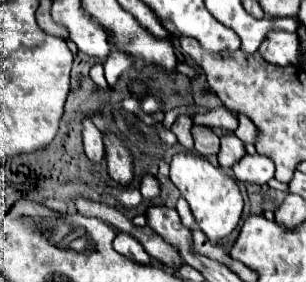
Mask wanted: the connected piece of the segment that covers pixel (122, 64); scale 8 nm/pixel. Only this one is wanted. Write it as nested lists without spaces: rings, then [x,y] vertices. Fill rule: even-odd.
[[[108,33],[108,43],[110,43],[110,55],[108,55],[108,59],[104,61],[104,69],[106,69],[106,79],[108,79],[108,83],[110,83],[110,87],[116,83],[116,77],[124,71],[124,69],[128,69],[130,65],[132,65],[132,59],[124,53],[124,51],[120,51],[118,47],[116,47],[116,43],[112,41],[112,33]]]

